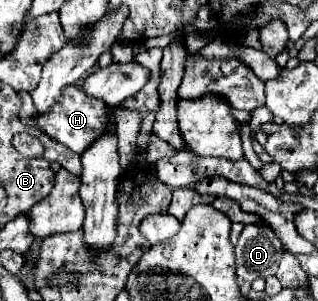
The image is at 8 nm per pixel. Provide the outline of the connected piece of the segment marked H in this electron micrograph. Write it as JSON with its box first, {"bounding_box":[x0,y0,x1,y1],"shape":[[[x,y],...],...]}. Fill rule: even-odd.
{"bounding_box":[35,85,111,153],"shape":[[[69,85],[63,89],[59,101],[47,113],[35,115],[35,121],[37,121],[37,127],[43,133],[47,133],[51,139],[57,139],[59,143],[63,143],[65,147],[69,147],[75,153],[83,153],[83,149],[87,149],[87,145],[91,145],[91,141],[95,141],[99,137],[99,133],[105,131],[109,115],[111,115],[111,109],[107,109],[107,105],[103,105],[103,101],[89,97],[83,89],[79,89],[75,85]]]}

